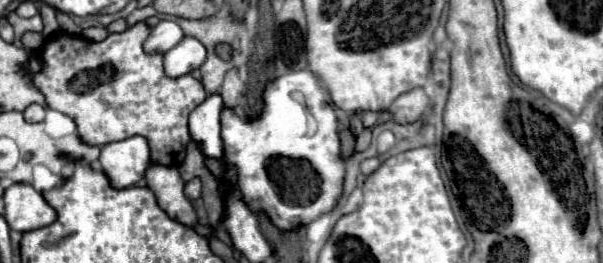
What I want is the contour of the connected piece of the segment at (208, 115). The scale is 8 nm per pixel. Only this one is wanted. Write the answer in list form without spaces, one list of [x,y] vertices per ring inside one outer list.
[[[209,95],[207,101],[197,105],[189,115],[189,133],[197,143],[205,159],[223,159],[221,139],[221,111],[223,103],[219,95]]]

